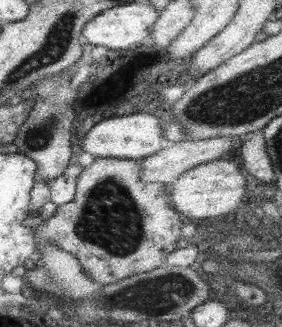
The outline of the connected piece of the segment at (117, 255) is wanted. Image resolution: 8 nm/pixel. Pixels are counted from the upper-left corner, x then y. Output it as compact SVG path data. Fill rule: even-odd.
M99 158L88 167L79 180L77 200L58 208L53 218L38 226L37 244L52 242L78 256L84 270L97 283L106 287L120 281L158 270L167 265L168 256L182 246L182 214L172 205L170 185L150 183L144 179L144 171L138 160Z

